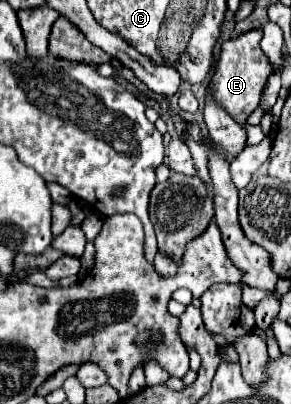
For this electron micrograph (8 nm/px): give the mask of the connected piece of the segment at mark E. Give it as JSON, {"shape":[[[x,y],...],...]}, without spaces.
{"shape":[[[251,30],[235,40],[227,40],[221,46],[221,56],[215,66],[215,74],[209,84],[209,94],[211,98],[229,114],[233,120],[241,126],[245,126],[247,118],[255,112],[259,106],[259,98],[263,92],[263,86],[271,74],[269,60],[265,58],[259,42],[261,42],[261,30]]]}

